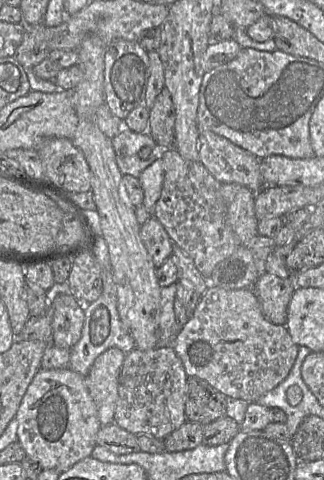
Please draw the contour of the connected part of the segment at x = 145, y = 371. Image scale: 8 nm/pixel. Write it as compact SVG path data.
M159 344L149 350L134 348L125 354L118 376L114 424L132 434L145 434L163 440L186 421L187 377L171 344Z

